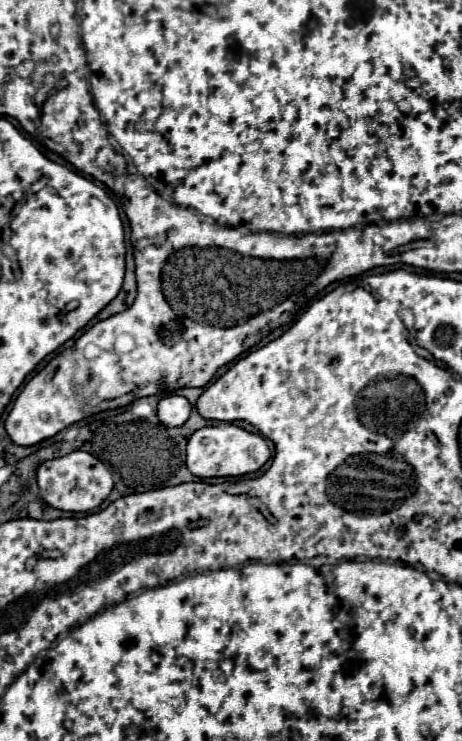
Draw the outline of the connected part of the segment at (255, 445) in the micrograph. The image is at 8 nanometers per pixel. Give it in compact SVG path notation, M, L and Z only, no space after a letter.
M220 423L198 429L188 441L186 465L196 477L238 477L258 471L270 459L270 449L262 435L250 433L232 423Z

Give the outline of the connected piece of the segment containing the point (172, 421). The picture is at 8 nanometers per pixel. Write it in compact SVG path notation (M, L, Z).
M168 395L160 399L158 403L158 417L166 427L180 427L188 421L192 411L192 405L186 397L180 395Z

